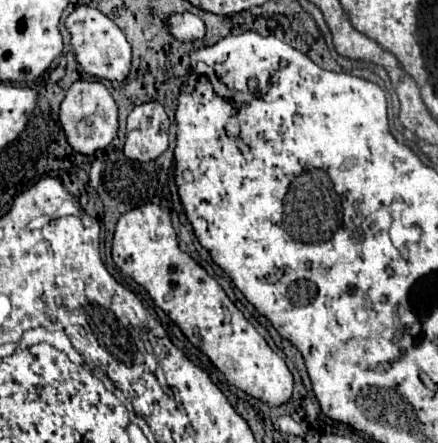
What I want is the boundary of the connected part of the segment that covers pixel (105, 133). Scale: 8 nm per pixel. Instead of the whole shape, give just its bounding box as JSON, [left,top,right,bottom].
[60,82,118,154]

